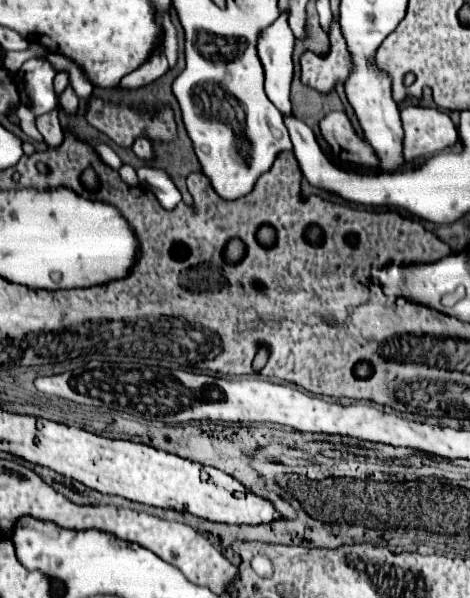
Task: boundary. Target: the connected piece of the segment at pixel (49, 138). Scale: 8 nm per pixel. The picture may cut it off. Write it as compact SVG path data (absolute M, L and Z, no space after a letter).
M56 107L54 111L46 115L36 117L36 127L49 147L58 147L64 141L64 133L62 133L58 115L60 115L60 107Z

